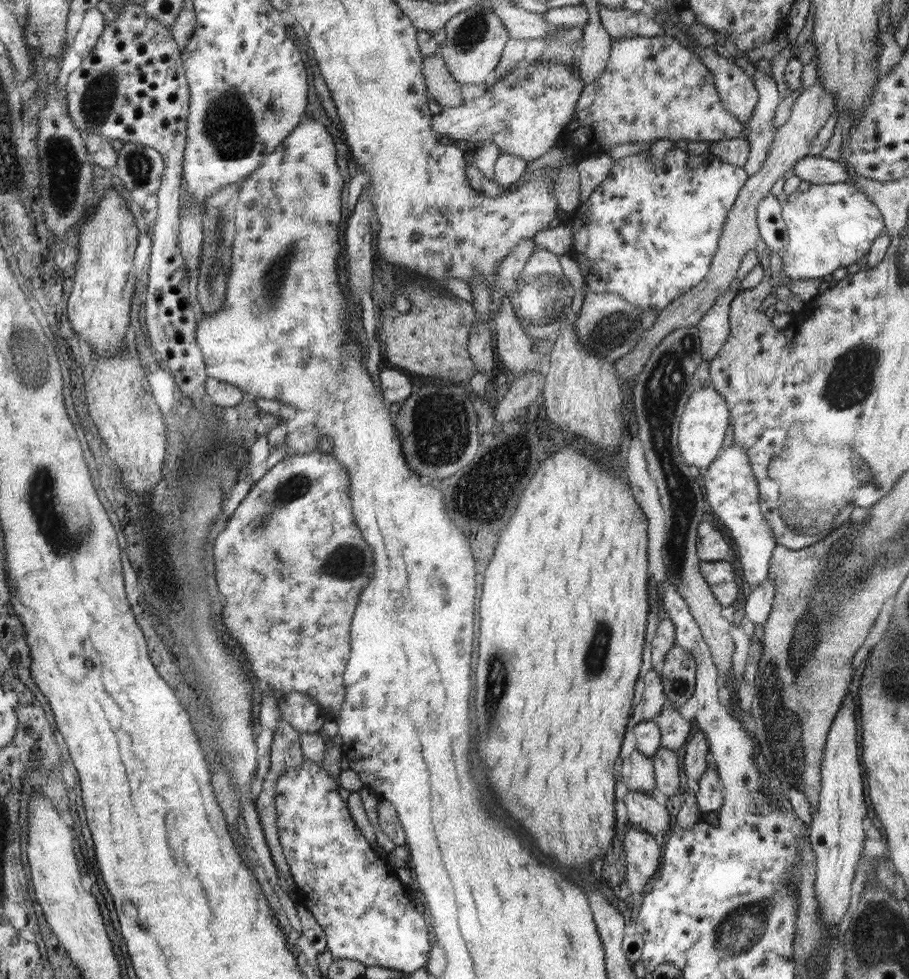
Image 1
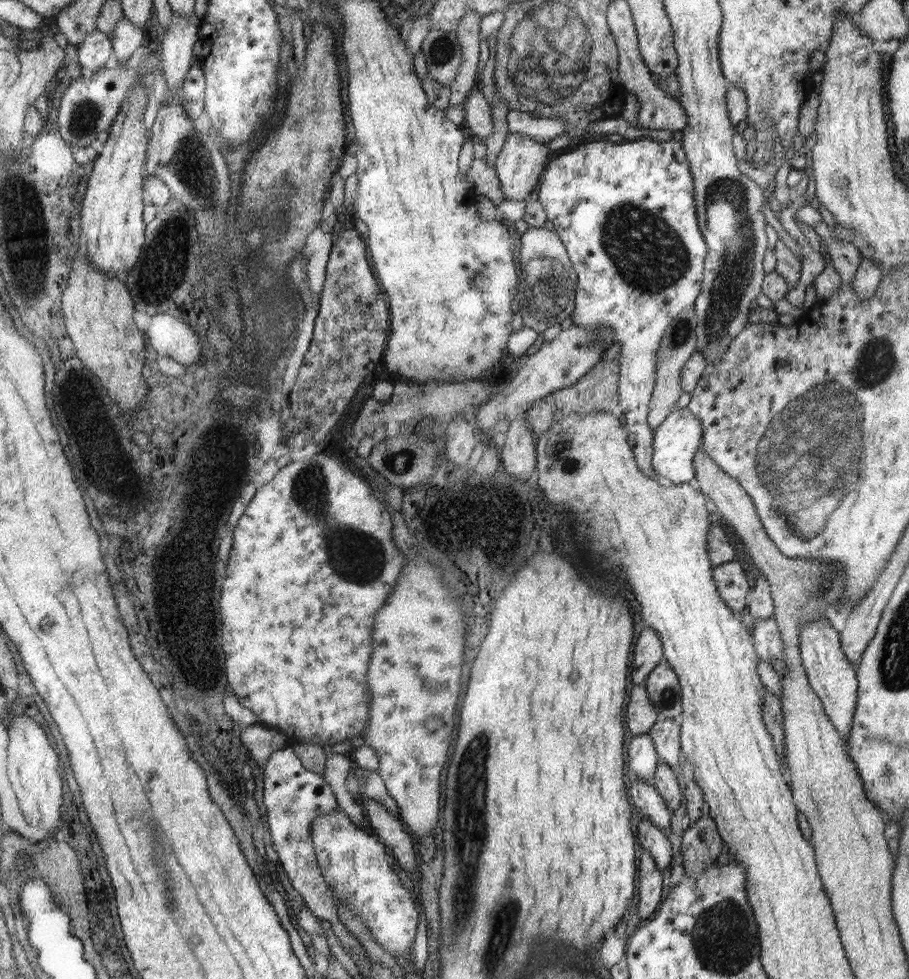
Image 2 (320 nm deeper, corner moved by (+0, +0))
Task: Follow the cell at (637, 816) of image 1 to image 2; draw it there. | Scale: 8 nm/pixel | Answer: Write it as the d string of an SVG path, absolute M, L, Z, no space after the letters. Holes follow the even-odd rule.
M647 816L644 818L638 824L638 840L656 860L657 867L665 870L666 866L670 866L670 862L672 862L672 846L668 842L668 838L662 834L661 829L654 826Z

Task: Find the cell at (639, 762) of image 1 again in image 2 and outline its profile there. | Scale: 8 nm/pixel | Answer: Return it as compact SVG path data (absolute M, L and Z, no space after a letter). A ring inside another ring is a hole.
M632 777L628 780L630 796L634 803L634 807L642 812L644 816L649 818L649 821L654 825L664 830L670 826L670 810L666 806L665 800L661 793L654 788L652 781L640 780L637 777Z

